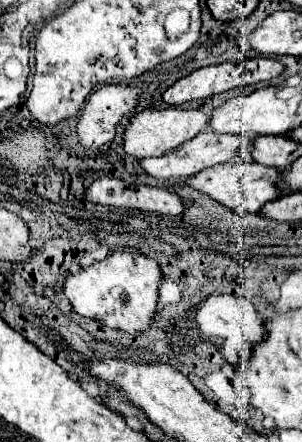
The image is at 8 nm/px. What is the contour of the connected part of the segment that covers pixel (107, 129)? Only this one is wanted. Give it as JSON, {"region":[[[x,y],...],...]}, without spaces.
{"region":[[[101,86],[97,92],[93,92],[89,96],[89,100],[85,100],[81,114],[79,114],[79,122],[77,122],[77,136],[79,136],[79,144],[87,150],[95,150],[101,148],[105,142],[115,138],[115,128],[131,118],[135,114],[135,106],[137,106],[137,98],[139,98],[141,90],[135,86]]]}

